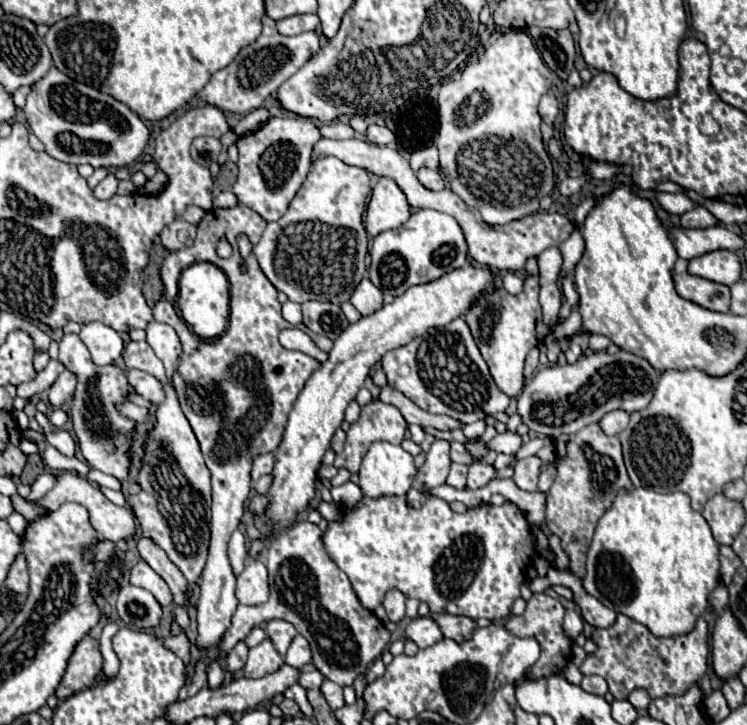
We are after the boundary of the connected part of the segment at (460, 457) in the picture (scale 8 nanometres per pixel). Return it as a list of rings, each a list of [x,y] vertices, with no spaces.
[[[451,442],[451,460],[453,462],[471,462],[473,456],[471,456],[471,452],[463,444]]]

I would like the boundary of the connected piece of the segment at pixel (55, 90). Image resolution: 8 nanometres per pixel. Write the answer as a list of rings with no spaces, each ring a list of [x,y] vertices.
[[[55,66],[33,86],[23,112],[31,132],[45,144],[45,152],[55,160],[75,166],[127,166],[139,160],[149,140],[147,126],[133,110],[109,94],[71,80]]]

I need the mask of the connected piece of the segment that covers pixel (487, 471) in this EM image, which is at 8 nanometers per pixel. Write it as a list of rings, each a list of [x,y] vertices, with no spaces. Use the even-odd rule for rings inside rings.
[[[473,462],[469,466],[469,476],[467,476],[467,488],[477,490],[481,486],[485,486],[487,482],[491,482],[495,476],[495,468],[493,466],[485,466],[481,462]]]

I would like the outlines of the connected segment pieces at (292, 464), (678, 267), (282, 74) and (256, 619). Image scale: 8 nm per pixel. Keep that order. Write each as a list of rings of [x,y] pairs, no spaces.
[[[463,266],[443,274],[441,278],[411,286],[403,296],[397,296],[391,304],[385,304],[371,316],[363,316],[359,322],[349,324],[349,328],[335,340],[333,350],[329,352],[329,360],[321,364],[317,372],[309,378],[305,388],[301,390],[283,434],[279,448],[275,450],[277,464],[273,468],[273,486],[269,490],[269,510],[267,522],[273,526],[273,532],[281,532],[289,526],[297,512],[307,508],[309,500],[315,494],[317,468],[321,466],[321,458],[329,448],[331,436],[343,422],[343,412],[347,404],[355,398],[371,368],[381,360],[387,350],[409,344],[413,338],[425,334],[429,328],[445,326],[451,320],[463,316],[485,292],[493,292],[493,274],[489,268]]]
[[[678,258],[675,262],[675,288],[681,298],[695,302],[707,310],[729,312],[729,300],[731,300],[729,288],[699,276],[691,276],[687,272],[687,260],[683,258]]]
[[[265,16],[263,18],[263,32],[261,36],[243,48],[239,56],[223,70],[215,72],[207,86],[199,92],[199,98],[207,104],[217,106],[223,112],[233,114],[245,114],[255,108],[259,108],[267,96],[271,96],[281,82],[285,82],[289,76],[293,76],[313,54],[319,50],[319,36],[315,30],[297,34],[297,36],[281,36],[275,32],[275,22]]]
[[[299,522],[277,536],[267,548],[267,570],[271,586],[269,600],[261,606],[239,604],[231,618],[231,626],[217,644],[217,650],[221,654],[229,654],[239,640],[245,640],[253,626],[273,618],[287,620],[311,644],[313,664],[321,670],[321,674],[339,686],[351,686],[355,676],[365,672],[367,666],[381,656],[391,634],[385,626],[381,628],[381,620],[371,610],[361,606],[347,574],[339,570],[339,566],[325,552],[323,532],[319,526]]]

